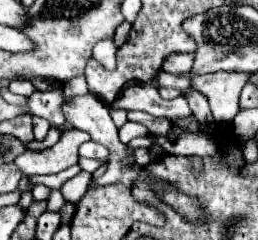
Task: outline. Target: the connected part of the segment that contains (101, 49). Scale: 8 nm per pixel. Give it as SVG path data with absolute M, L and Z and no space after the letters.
M112 39L100 41L100 43L94 47L94 59L96 59L98 63L102 63L106 69L114 69L114 63L116 63L116 47L114 47Z

